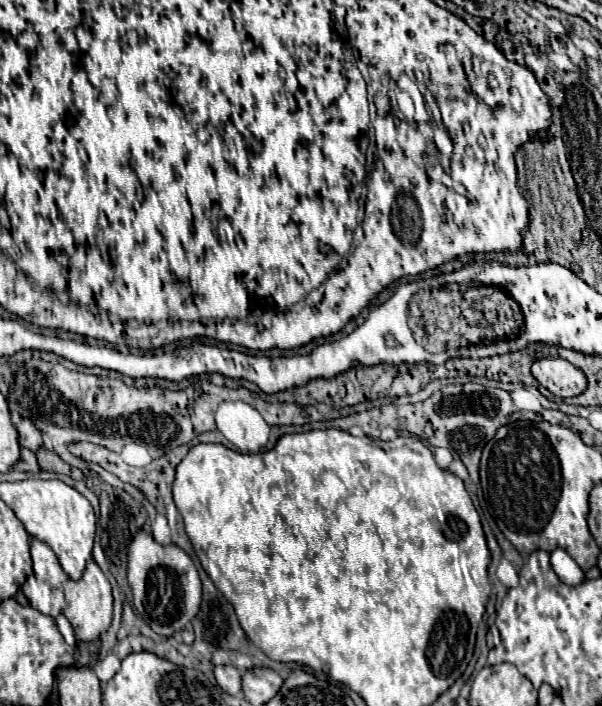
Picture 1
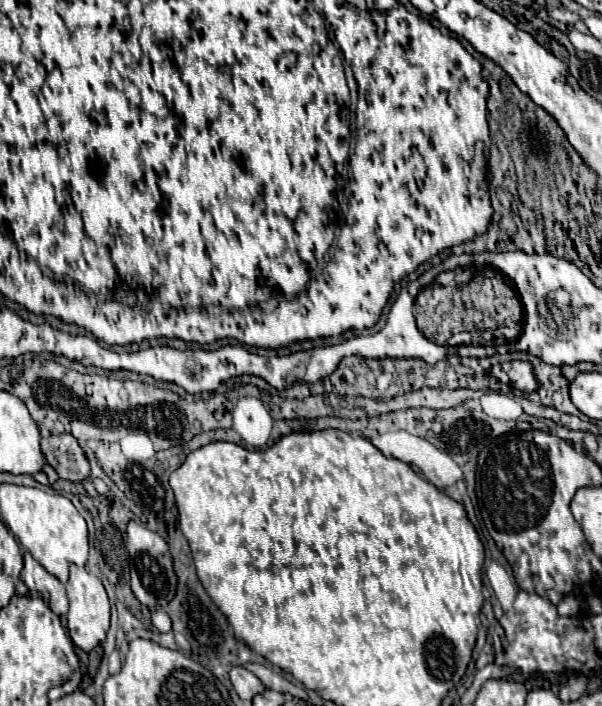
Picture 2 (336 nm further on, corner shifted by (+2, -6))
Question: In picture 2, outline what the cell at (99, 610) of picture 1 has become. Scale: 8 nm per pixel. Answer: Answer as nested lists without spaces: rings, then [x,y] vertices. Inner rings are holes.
[[[72,564],[66,592],[68,592],[68,600],[70,600],[70,612],[68,612],[70,638],[74,640],[74,644],[78,648],[82,648],[84,652],[90,652],[94,646],[98,646],[106,640],[106,633],[110,627],[111,608],[106,590],[96,576],[92,576],[84,568],[78,568],[76,564]]]

